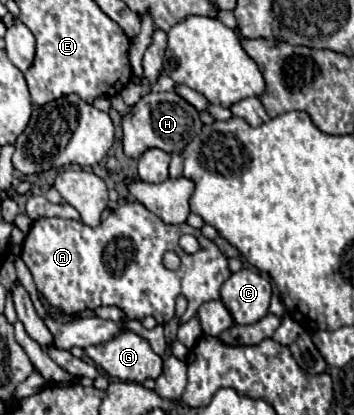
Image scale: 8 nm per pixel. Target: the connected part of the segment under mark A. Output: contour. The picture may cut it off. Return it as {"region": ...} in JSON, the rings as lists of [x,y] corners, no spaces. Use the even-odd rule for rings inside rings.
{"region":[[[138,201],[116,207],[96,229],[60,217],[34,221],[22,245],[22,261],[30,269],[38,293],[62,313],[116,305],[128,319],[142,321],[150,315],[160,325],[174,317],[174,301],[178,295],[188,299],[188,309],[180,317],[182,325],[196,315],[196,309],[204,301],[220,299],[220,285],[230,277],[226,257],[198,229],[186,223],[168,225]],[[186,233],[198,239],[200,249],[194,255],[178,245],[178,239]],[[166,251],[174,251],[182,259],[180,269],[170,271],[162,265]]]}

